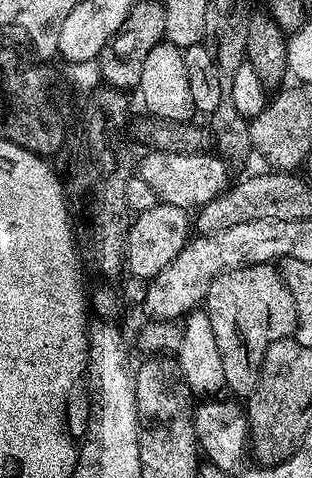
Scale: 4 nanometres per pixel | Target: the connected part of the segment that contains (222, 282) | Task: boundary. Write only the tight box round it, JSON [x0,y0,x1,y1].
[205,264,295,399]

